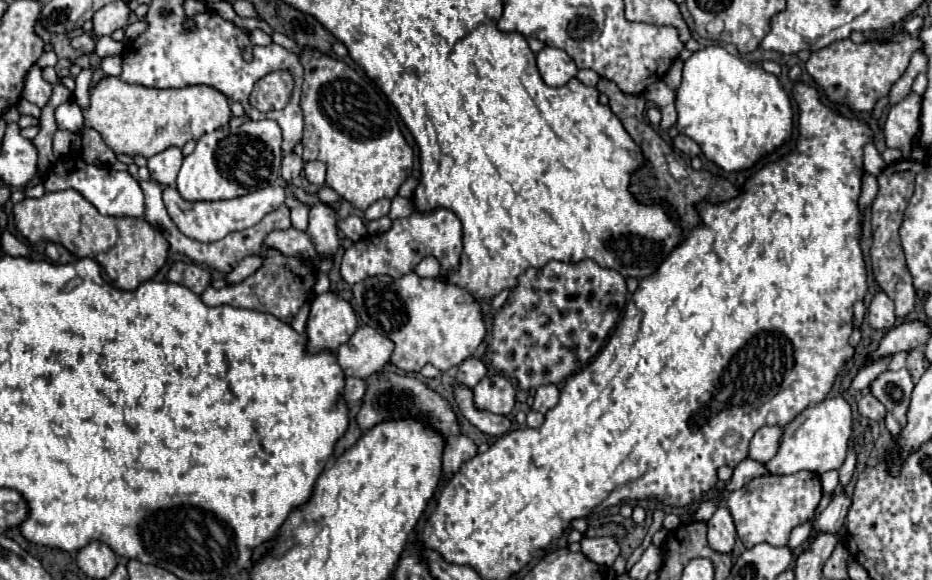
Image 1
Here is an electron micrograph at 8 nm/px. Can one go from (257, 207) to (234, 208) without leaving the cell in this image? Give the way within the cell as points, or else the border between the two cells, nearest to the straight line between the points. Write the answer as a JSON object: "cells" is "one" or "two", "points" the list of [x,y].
{"cells":"one","points":[[255,214]]}

